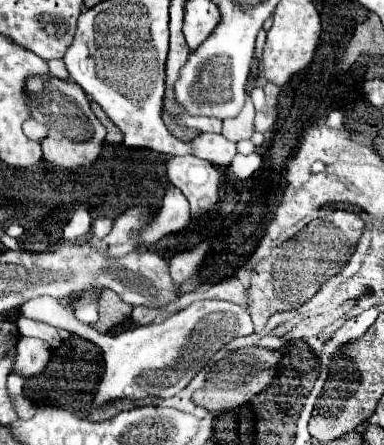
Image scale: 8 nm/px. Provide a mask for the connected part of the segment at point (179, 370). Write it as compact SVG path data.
M50 296L28 300L20 308L20 314L38 322L46 322L54 328L64 328L72 334L84 336L102 348L104 376L96 390L94 406L100 406L116 398L170 398L178 394L194 378L194 374L214 356L214 352L220 350L226 342L230 342L236 336L248 336L254 332L250 314L238 304L224 300L194 302L188 308L170 314L162 322L136 326L120 332L118 336L100 334L94 328L78 322L74 312L66 304L58 300L52 302Z

